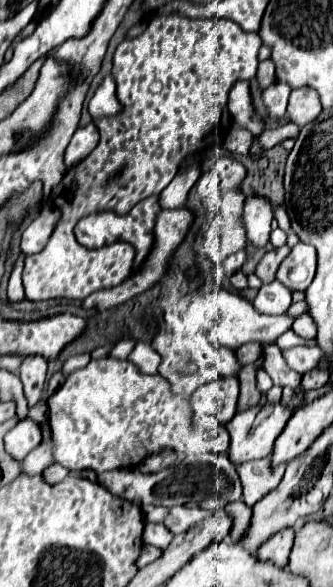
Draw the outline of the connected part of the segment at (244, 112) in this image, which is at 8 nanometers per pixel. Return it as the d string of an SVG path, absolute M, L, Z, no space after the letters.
M239 80L231 88L231 92L229 92L229 112L231 112L231 116L233 116L237 126L247 128L253 136L261 134L263 124L261 124L261 118L253 110L251 96L249 96L249 82L247 80Z

